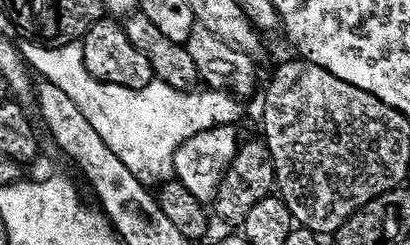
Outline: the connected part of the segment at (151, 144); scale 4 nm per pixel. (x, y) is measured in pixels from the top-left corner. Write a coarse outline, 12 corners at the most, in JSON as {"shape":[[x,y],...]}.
{"shape":[[79,41],[31,43],[105,147],[144,183],[172,180],[175,152],[235,125],[221,87],[130,89],[89,75]]}

